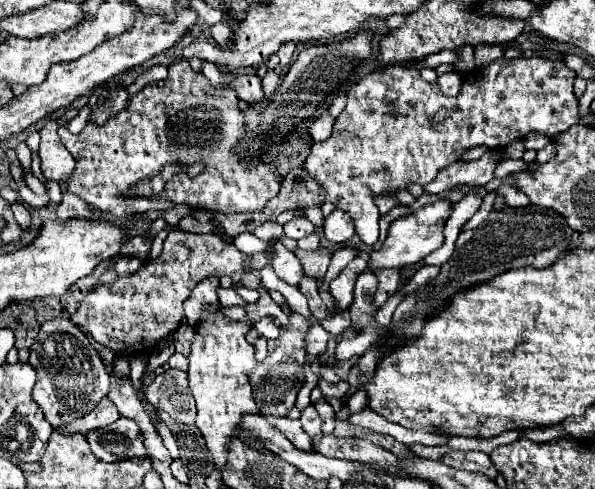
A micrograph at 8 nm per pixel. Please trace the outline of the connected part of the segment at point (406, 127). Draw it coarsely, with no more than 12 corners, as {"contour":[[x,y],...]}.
{"contour":[[500,58],[448,98],[370,72],[304,170],[368,246],[374,198],[476,146],[578,122],[562,60]]}

